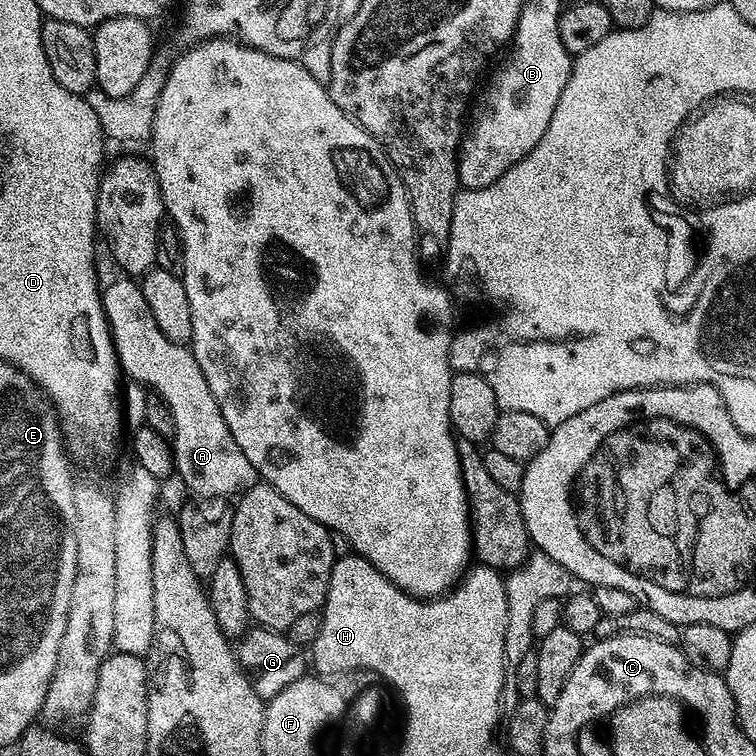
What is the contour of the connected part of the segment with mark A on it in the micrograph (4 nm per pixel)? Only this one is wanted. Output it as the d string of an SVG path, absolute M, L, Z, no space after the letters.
M120 278L124 280L112 280L105 283L102 288L104 301L104 313L106 322L112 331L112 341L116 347L116 357L120 363L120 371L129 381L143 384L148 390L163 400L174 418L175 436L171 437L170 443L174 453L174 472L182 483L188 487L189 497L200 502L210 500L222 500L236 498L248 491L253 484L257 483L258 473L254 466L250 466L250 458L242 454L242 446L234 442L234 434L230 434L230 426L226 426L226 418L222 418L222 410L210 394L210 385L206 383L206 374L202 374L202 366L194 358L191 347L170 342L162 330L158 330L158 322L154 322L154 313L142 294L139 283L132 278Z

